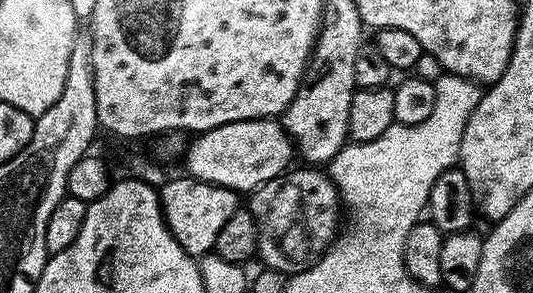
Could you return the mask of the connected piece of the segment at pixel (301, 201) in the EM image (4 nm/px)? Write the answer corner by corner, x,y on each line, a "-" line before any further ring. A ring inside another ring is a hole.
291,168
282,174
279,178
268,180
264,185
259,186
257,190
249,195
250,202
248,202
248,209
252,212
252,216
256,220
256,228
258,229
258,253
257,257
262,258
261,265
268,270
278,270
281,274
293,276
302,270
307,270
313,262
317,262
331,246
334,245
336,239
340,234
340,226
338,230
338,213
343,213
344,207
338,197
338,188
335,186
334,181
330,179
329,173
322,168
302,168
306,170
297,170

